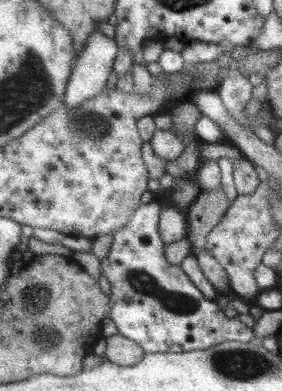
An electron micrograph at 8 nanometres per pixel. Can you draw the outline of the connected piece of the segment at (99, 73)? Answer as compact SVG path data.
M97 30L88 34L83 50L76 54L71 67L71 74L67 79L64 90L64 106L79 106L80 102L88 98L95 98L105 87L107 76L112 70L114 58L117 56L118 46L113 37L106 36Z

